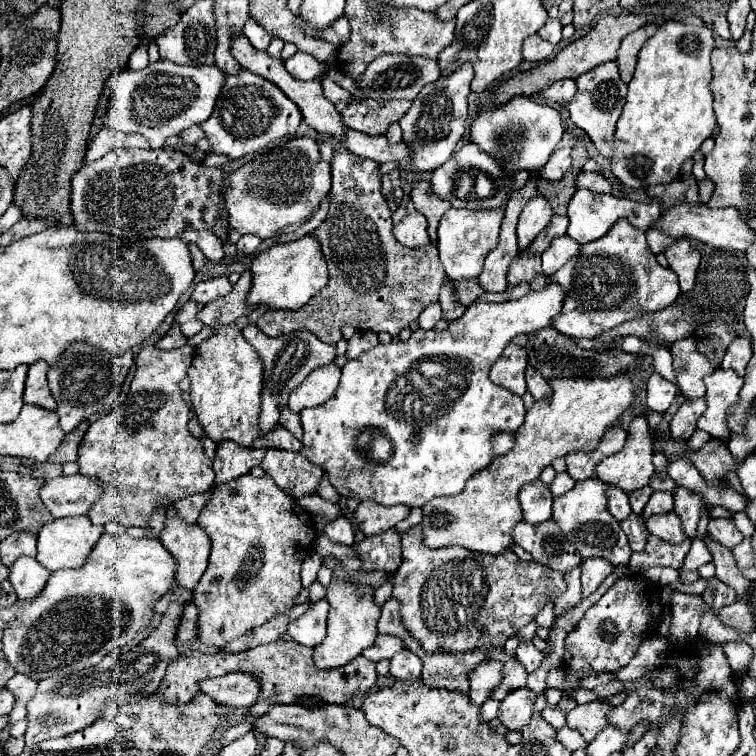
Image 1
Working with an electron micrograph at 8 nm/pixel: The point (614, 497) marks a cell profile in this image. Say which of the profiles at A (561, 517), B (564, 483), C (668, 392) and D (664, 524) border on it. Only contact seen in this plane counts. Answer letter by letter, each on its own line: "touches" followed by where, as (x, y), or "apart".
A: touches (607, 506)
B: apart
C: apart
D: apart

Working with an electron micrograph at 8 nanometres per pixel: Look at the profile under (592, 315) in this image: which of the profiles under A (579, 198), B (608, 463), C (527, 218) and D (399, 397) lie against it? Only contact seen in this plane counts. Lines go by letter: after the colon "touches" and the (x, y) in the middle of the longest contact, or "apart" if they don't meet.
A: touches (612, 227)
B: apart
C: apart
D: touches (563, 299)

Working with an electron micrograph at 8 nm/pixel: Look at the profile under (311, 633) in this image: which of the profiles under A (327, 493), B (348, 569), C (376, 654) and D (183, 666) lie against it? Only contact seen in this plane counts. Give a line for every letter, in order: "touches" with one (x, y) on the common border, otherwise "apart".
A: apart
B: touches (327, 623)
C: apart
D: touches (301, 644)

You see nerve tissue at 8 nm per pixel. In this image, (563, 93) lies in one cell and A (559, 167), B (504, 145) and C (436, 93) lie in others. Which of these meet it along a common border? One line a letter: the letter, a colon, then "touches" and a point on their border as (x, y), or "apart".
A: apart
B: touches (544, 101)
C: apart

